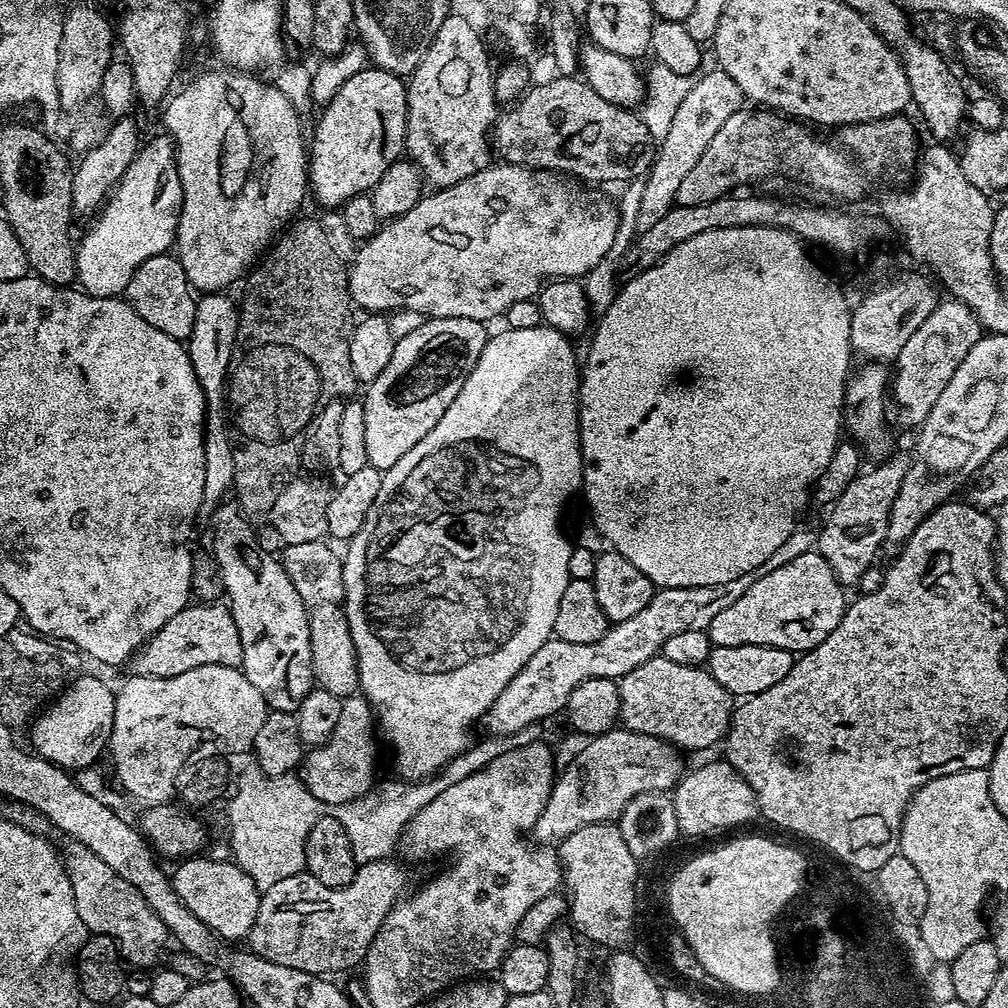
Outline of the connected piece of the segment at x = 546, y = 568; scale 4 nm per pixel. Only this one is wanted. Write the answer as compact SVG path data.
M541 326L530 330L514 330L505 327L503 331L498 333L497 336L496 333L489 335L486 346L482 350L482 358L478 358L478 362L474 362L474 370L470 370L466 382L462 382L462 390L458 390L458 398L454 398L454 402L450 402L450 410L446 410L446 414L442 414L442 418L438 418L438 426L434 426L434 430L430 430L430 434L426 434L426 438L422 438L422 442L418 442L418 446L414 446L414 450L409 450L403 458L398 458L398 462L394 462L394 466L390 466L390 470L383 473L382 486L378 490L376 505L372 508L372 513L366 518L362 530L358 530L358 534L347 541L348 553L344 552L342 556L345 580L342 607L348 619L354 650L356 651L356 670L360 673L358 688L363 696L368 699L368 705L372 707L383 739L385 736L392 743L392 748L396 751L396 764L400 767L401 774L405 776L408 782L427 781L432 778L430 776L434 775L439 768L446 767L463 750L464 743L468 740L468 727L475 720L476 723L483 721L485 714L488 712L488 707L498 698L498 694L502 694L502 690L506 688L510 678L514 678L514 674L518 674L518 670L522 670L522 666L534 654L538 654L538 646L542 646L548 640L553 639L556 631L556 619L558 618L558 605L562 602L562 593L566 591L566 586L570 580L570 554L574 544L573 541L568 541L567 534L560 527L564 524L564 507L575 496L578 496L584 482L584 459L580 453L580 374L582 368L578 363L578 356L576 360L575 350L572 349L571 342L573 341L557 329Z

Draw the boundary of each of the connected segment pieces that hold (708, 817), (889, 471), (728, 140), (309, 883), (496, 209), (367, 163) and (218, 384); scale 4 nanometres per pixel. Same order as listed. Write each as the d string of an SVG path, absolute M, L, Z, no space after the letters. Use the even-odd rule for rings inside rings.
M720 759L694 770L689 769L671 793L677 826L684 836L706 836L726 828L734 828L756 818L759 808L753 788L741 778L732 764Z
M907 451L894 453L885 464L855 476L842 496L827 509L828 517L816 532L815 551L830 562L830 570L834 570L840 584L858 583L875 562L880 542L885 541L888 533L890 506L894 506L894 498L898 498L898 490L902 490L902 480L911 465L912 458Z
M745 106L730 114L718 134L714 134L710 146L706 146L702 158L698 158L694 165L694 170L690 170L690 174L681 181L676 204L698 206L698 202L710 202L719 196L729 195L733 190L743 189L740 188L743 184L756 184L767 176L789 176L792 180L801 180L820 192L829 192L830 195L841 196L844 200L858 199L864 188L892 190L897 186L907 185L917 171L918 153L922 144L916 141L916 128L906 117L907 115L901 114L861 124L846 124L835 129L836 136L823 140L812 133L815 131L807 123L772 110L753 110Z
M385 858L359 865L356 877L341 888L322 886L322 882L318 882L318 878L314 878L306 870L290 878L282 878L282 882L274 882L274 886L263 889L258 918L254 918L254 926L246 937L247 947L270 962L278 962L294 970L306 970L315 976L332 974L328 972L336 972L344 967L352 968L355 964L357 967L374 942L384 919L398 903L398 898L405 895L404 887L408 884L408 876L404 873L403 866L395 864L393 860Z
M507 162L493 163L478 174L470 174L470 178L462 178L462 182L429 191L429 196L428 193L421 195L414 210L406 210L406 214L381 223L376 233L357 247L360 249L356 252L356 261L351 261L348 269L348 292L352 295L353 305L357 309L365 308L363 311L368 314L388 314L391 313L391 308L409 308L412 312L428 312L424 314L432 318L470 318L491 322L495 316L496 319L503 317L507 308L514 306L514 302L536 298L547 282L559 280L561 277L584 278L598 266L602 258L607 257L618 231L620 215L617 205L608 201L600 192L603 191L593 190L575 178L565 179L558 172Z
M365 66L354 78L346 78L342 90L334 94L330 103L323 105L316 133L310 136L308 178L310 192L320 204L339 209L350 198L371 193L372 187L386 174L394 161L405 151L404 139L408 133L408 86L401 77L375 66Z
M224 292L204 294L196 301L196 313L194 314L194 330L188 335L186 347L188 357L194 366L194 374L200 383L200 389L204 392L206 401L206 415L204 417L204 489L202 490L202 508L208 514L215 513L221 504L225 503L224 496L234 488L234 454L232 453L233 441L224 433L226 428L226 381L230 375L230 369L236 351L236 331L240 325L240 313L237 301L231 300Z

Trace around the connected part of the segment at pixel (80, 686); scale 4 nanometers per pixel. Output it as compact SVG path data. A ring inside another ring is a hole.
M82 676L71 682L36 717L31 725L37 755L65 770L93 767L107 749L113 726L115 693L100 679Z

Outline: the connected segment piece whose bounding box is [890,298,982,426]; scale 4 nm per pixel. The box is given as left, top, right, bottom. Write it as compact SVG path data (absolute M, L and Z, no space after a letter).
M944 298L937 303L935 310L914 330L914 334L906 341L906 346L894 361L894 375L890 380L890 396L896 399L896 404L901 408L900 420L904 424L919 426L924 423L926 414L938 402L942 390L954 378L954 370L962 363L962 358L970 354L970 346L978 342L982 335L982 329L978 318L960 300Z

